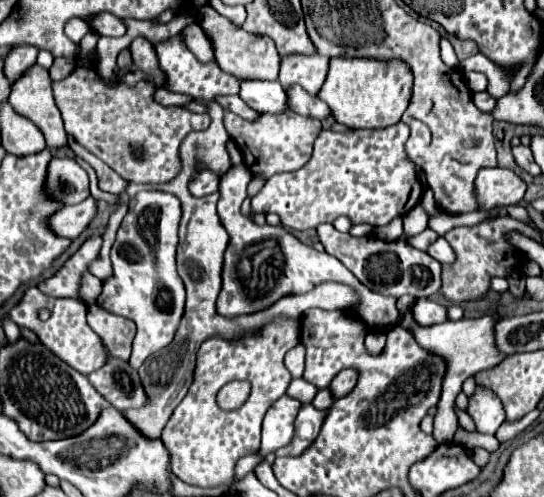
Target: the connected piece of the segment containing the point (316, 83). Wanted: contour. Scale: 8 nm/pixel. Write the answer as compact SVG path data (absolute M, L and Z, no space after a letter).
M319 54L287 56L281 60L279 82L285 90L297 84L303 90L307 90L311 96L317 96L327 76L327 64L329 64L329 58L319 56Z

